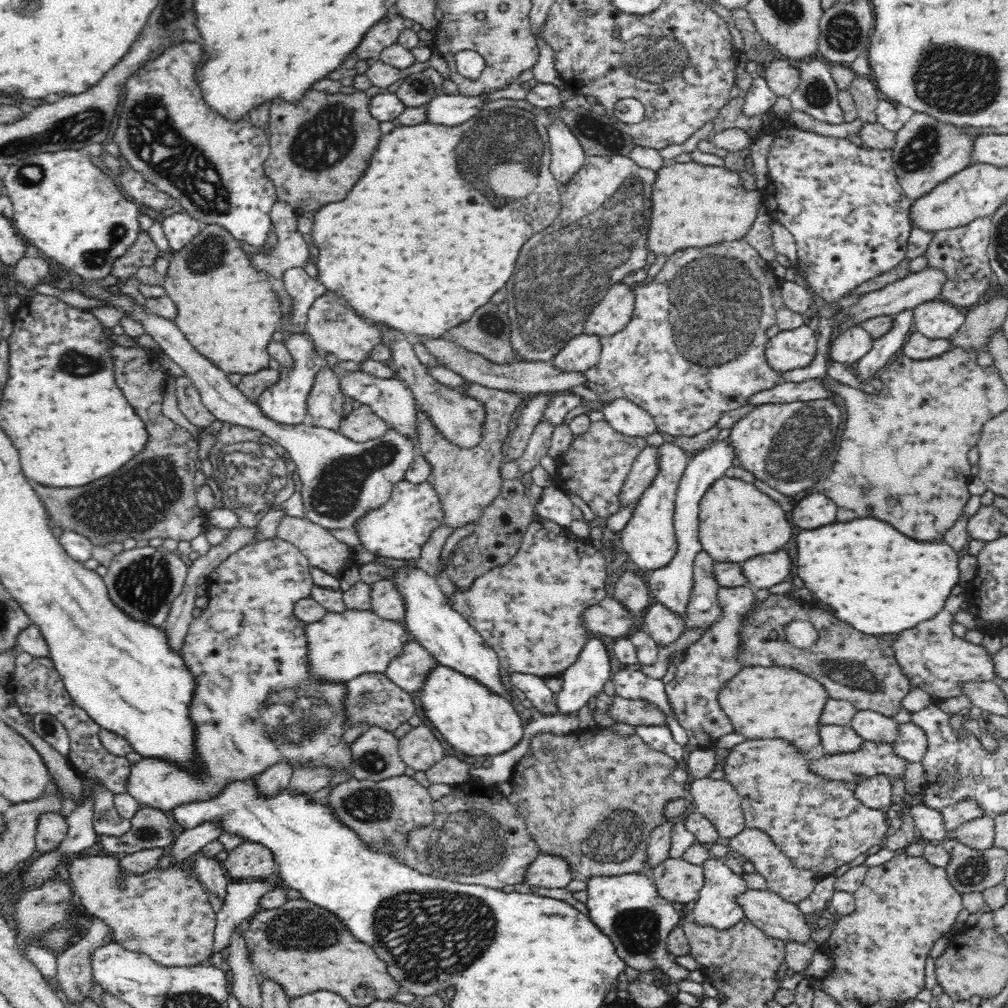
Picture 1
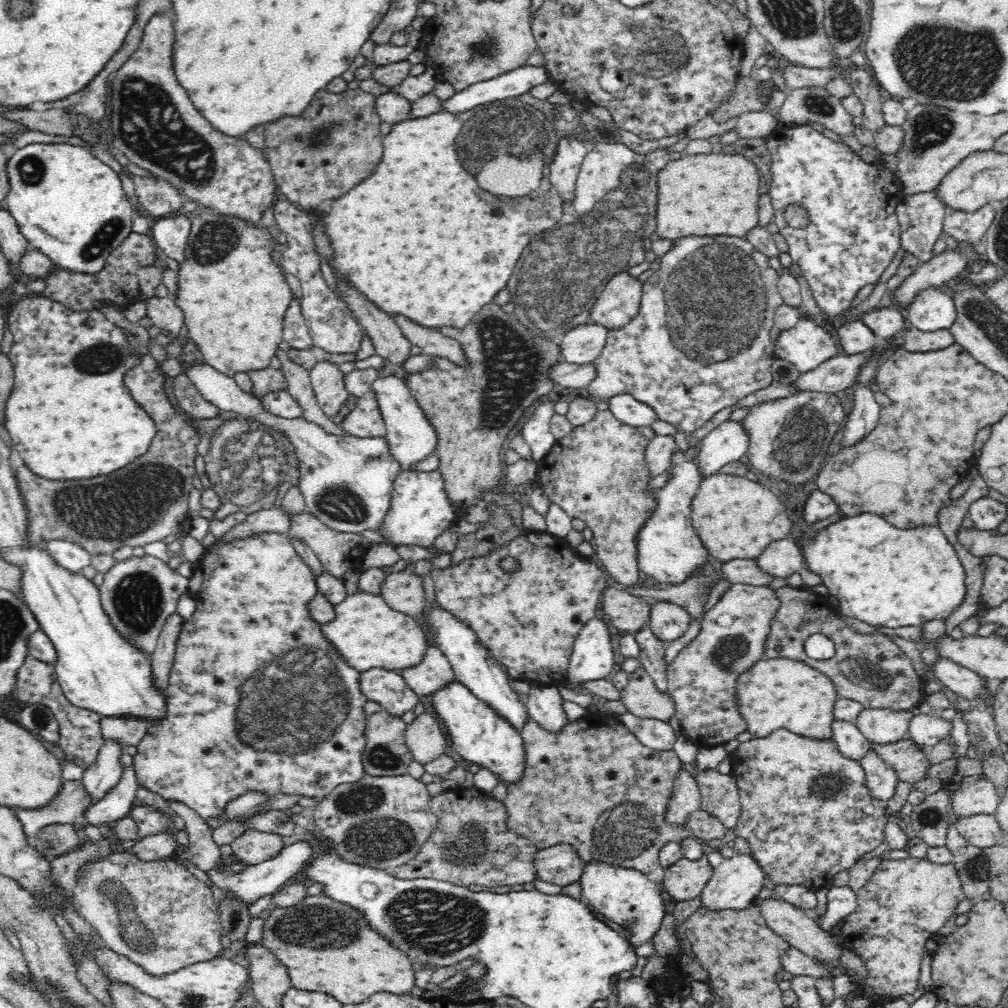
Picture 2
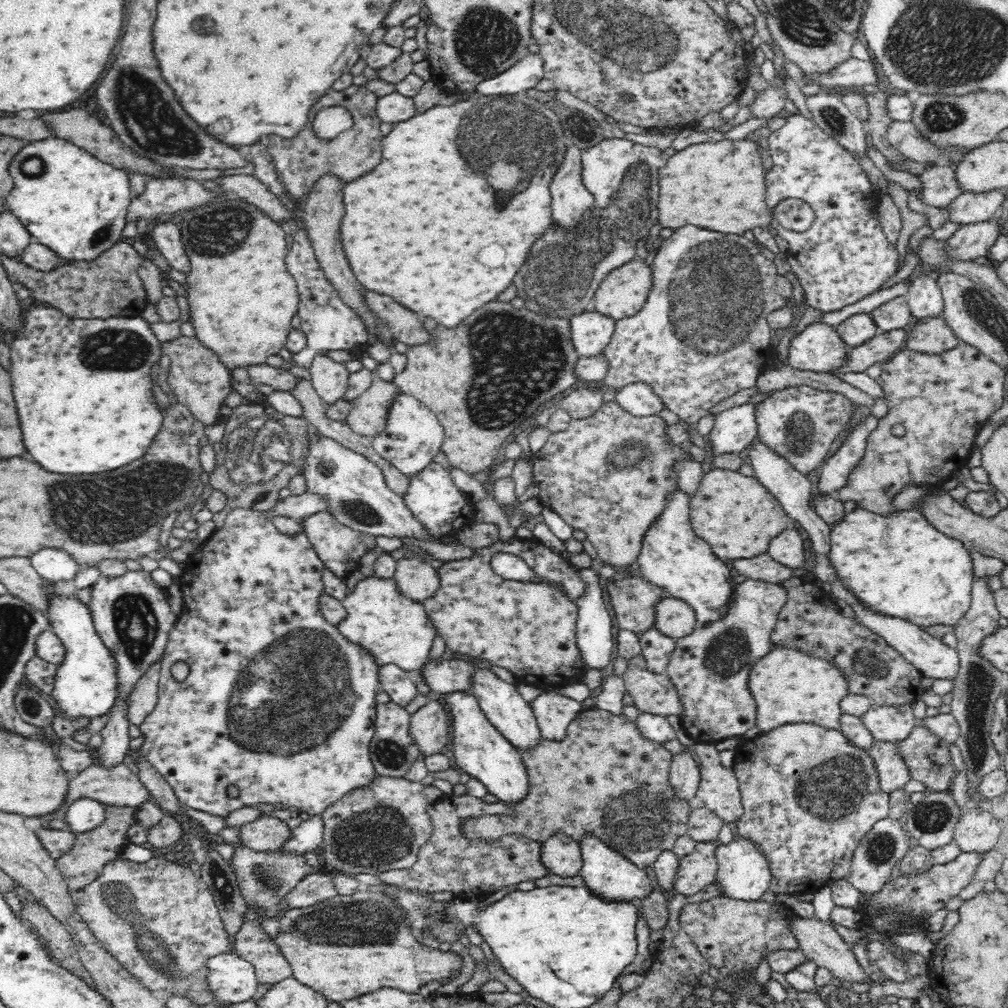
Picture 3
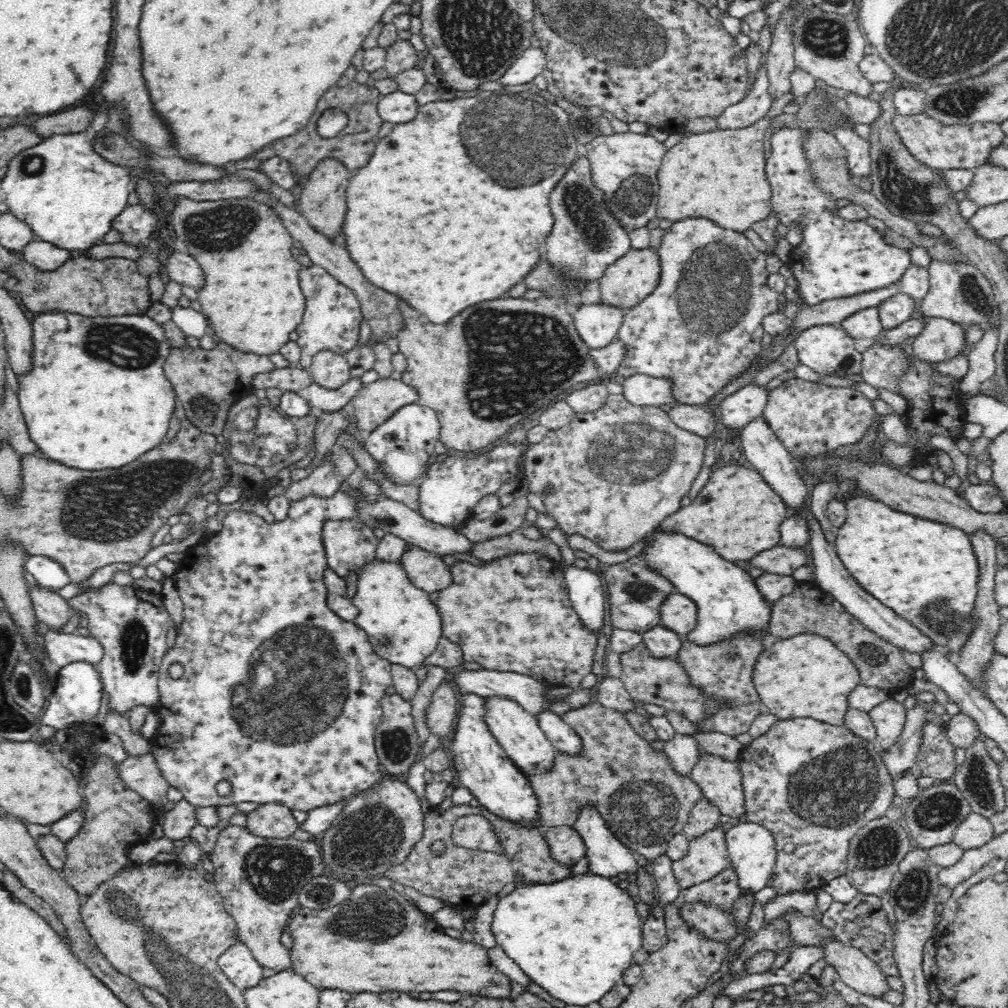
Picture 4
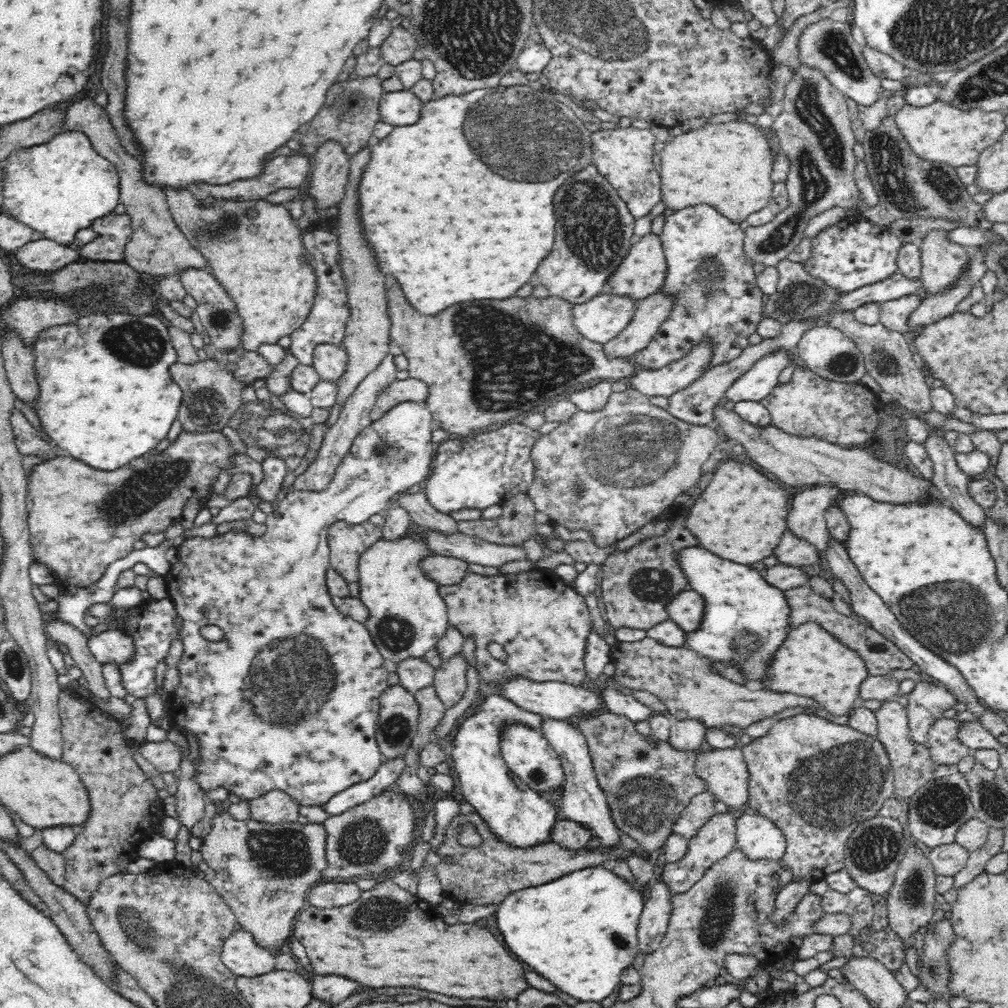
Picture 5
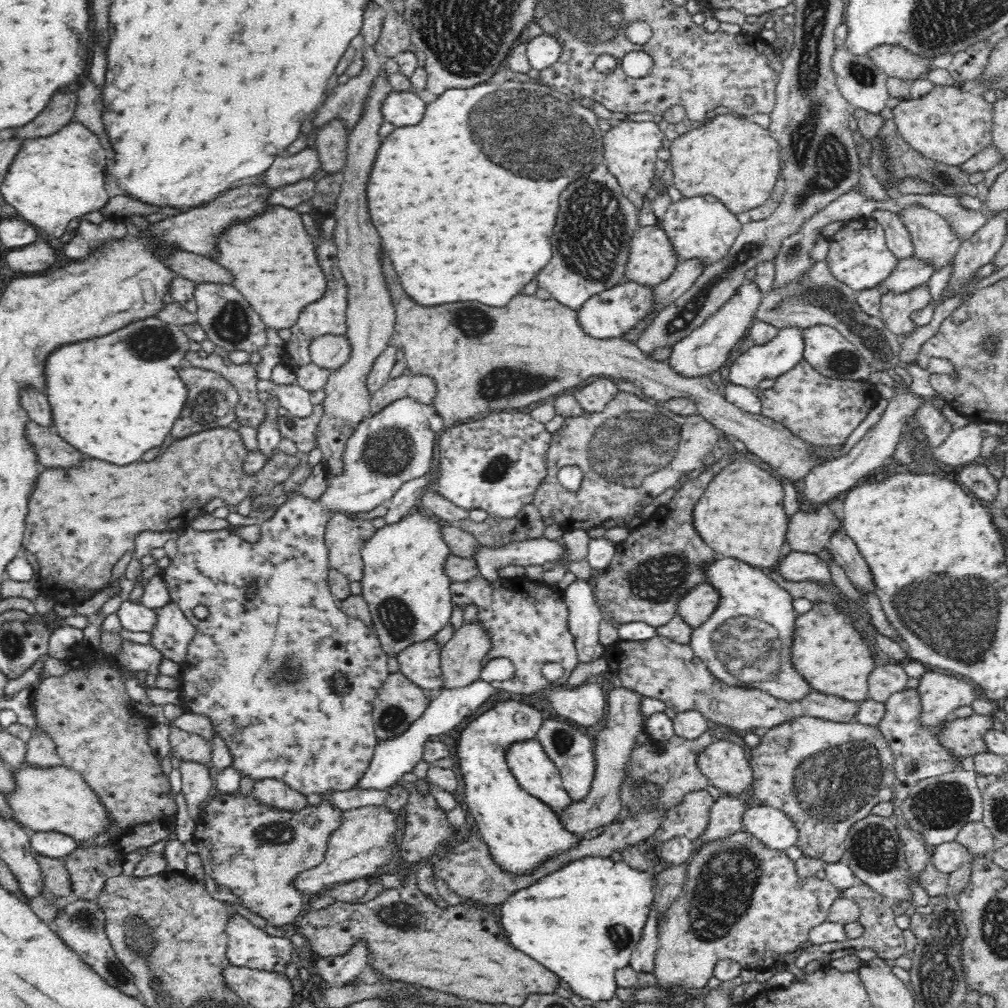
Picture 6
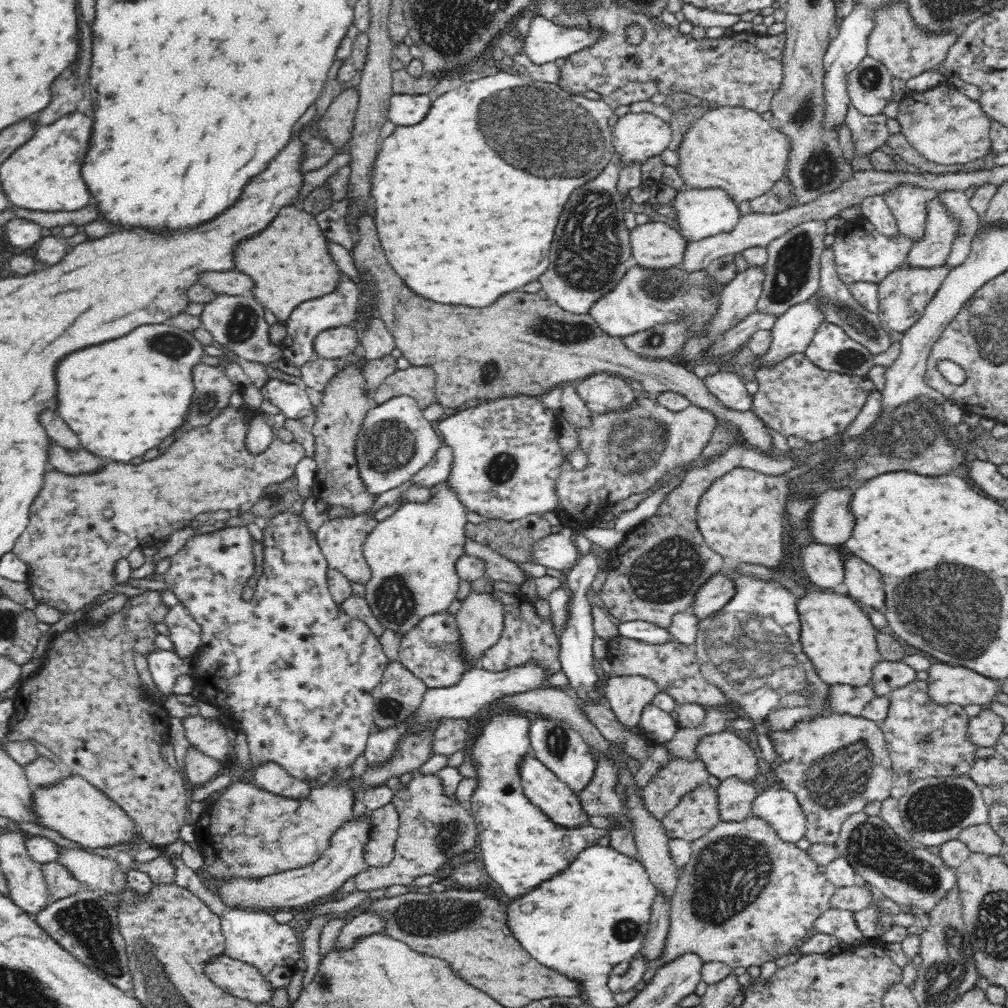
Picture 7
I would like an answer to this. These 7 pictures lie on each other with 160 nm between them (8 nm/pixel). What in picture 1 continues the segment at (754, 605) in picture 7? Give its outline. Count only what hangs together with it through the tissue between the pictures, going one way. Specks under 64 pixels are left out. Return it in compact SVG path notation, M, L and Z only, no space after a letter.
M674 442L660 446L660 473L640 496L632 517L617 534L621 548L629 554L629 563L642 574L664 568L677 555L678 541L674 526L678 487L690 455Z

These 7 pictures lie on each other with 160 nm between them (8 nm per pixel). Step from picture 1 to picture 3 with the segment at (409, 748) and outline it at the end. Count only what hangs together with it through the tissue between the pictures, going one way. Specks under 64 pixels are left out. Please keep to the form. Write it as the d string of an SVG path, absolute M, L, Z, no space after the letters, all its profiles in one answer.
M430 700L411 715L410 733L422 754L438 754L448 744L450 717L438 700Z

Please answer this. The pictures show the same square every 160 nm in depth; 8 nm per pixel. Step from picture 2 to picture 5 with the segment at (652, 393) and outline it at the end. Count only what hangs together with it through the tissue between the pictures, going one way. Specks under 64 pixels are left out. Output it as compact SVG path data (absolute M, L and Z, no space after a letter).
M694 204L673 211L665 221L664 232L660 237L668 264L668 275L664 286L660 289L676 295L676 306L648 346L633 356L637 366L642 369L658 370L684 356L692 345L702 340L713 340L717 344L710 367L734 360L744 348L750 346L749 337L756 332L757 324L764 318L765 294L756 285L757 276L753 266L748 265L746 257L743 256L742 228L712 205Z

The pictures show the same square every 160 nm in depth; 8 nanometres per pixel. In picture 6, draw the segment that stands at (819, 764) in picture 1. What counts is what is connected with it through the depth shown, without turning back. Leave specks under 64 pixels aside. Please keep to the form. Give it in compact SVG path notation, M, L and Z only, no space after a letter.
M972 714L968 718L954 719L945 728L943 744L957 753L968 757L987 752L986 732L992 731L992 714Z

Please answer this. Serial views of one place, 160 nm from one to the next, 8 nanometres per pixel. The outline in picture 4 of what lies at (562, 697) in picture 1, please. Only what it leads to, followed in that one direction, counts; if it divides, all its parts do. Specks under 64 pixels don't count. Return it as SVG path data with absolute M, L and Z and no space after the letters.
M576 566L562 568L569 599L586 625L600 634L604 628L604 586L600 571L581 569Z

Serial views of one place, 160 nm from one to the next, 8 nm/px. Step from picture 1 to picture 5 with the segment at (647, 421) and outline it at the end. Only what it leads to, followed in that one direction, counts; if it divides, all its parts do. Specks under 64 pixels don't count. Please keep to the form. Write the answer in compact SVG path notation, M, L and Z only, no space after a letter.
M702 340L692 345L678 360L658 370L639 368L629 378L632 388L646 396L665 396L690 386L698 380L712 364L717 344L713 340Z

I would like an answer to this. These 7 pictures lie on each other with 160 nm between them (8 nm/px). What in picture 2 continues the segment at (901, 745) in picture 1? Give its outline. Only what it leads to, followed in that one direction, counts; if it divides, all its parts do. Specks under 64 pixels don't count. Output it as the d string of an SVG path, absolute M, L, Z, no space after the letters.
M939 713L918 714L910 722L908 737L921 748L931 748L944 740L952 732L952 722L942 718Z

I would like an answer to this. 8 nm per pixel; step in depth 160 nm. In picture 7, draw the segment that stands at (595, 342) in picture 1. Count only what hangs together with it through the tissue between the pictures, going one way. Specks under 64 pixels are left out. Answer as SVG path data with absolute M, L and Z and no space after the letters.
M682 263L664 269L645 268L635 264L608 294L594 303L589 313L596 319L603 332L614 337L633 336L662 324L680 325L682 323L686 324L686 341L690 341L704 337L709 332L710 322L714 320L720 308L720 292L725 285L725 281L718 281L716 277L711 277L706 269L689 272Z

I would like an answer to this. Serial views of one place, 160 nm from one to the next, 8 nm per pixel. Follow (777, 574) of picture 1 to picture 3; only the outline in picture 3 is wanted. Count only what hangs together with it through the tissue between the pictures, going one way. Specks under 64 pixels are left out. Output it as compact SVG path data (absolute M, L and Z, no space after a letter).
M794 528L784 530L770 542L768 550L776 561L792 568L804 568L806 566L806 548L800 532Z

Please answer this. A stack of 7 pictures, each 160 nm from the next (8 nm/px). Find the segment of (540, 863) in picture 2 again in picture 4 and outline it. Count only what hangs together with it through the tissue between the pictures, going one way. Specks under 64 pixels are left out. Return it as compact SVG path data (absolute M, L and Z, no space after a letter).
M573 825L549 826L542 830L550 847L550 854L562 864L576 864L586 855L582 835Z

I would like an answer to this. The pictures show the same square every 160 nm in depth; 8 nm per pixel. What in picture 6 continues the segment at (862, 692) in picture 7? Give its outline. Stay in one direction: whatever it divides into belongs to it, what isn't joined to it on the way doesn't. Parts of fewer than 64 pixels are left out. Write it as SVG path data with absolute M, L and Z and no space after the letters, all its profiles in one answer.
M660 634L650 640L618 640L607 647L606 656L609 671L620 678L623 687L636 690L645 697L662 700L677 714L686 710L698 710L706 719L740 733L760 726L769 730L801 717L820 718L831 722L855 721L862 704L840 695L818 691L813 691L798 703L782 703L769 693L728 687L714 679L690 644L678 644Z

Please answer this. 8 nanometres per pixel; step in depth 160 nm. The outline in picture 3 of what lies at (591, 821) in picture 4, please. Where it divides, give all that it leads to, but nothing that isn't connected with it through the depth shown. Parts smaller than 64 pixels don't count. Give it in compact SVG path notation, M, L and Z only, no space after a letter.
M585 832L579 838L583 865L579 874L584 884L595 893L600 893L606 899L633 900L646 896L652 888L652 881L634 861L626 858L623 853L610 847L601 837L593 832Z

